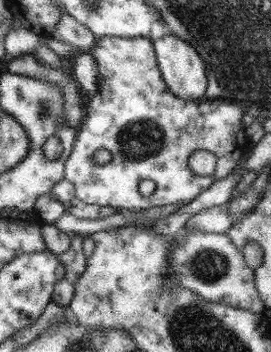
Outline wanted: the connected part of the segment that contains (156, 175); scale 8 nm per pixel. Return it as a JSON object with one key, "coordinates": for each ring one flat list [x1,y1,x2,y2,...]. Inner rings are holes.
{"coordinates":[[104,36,102,38,96,39,95,45,92,50,88,51,97,62,98,74,99,74,99,84,96,95,90,100,90,104,85,108,85,116,80,124,76,135,76,142,74,142,74,147,72,148,72,153,66,163,64,164,64,183,72,184,75,188,75,197,80,201,84,201,86,204,98,205,98,206,117,206,118,208,128,208,132,211,135,210,146,210,147,208,152,208,152,206,164,206,164,204,178,204,180,202,190,202,194,200,195,196,198,196,200,192,206,190,216,179,223,179,228,175,234,168,238,160,242,157,242,154,247,153,254,147,247,137,242,124,243,112,238,105,230,104,229,102,223,101,222,99,208,99,200,100,198,102,192,100,180,100,170,92,167,88,165,80,162,78,157,58,155,55,155,50,153,43,148,39,143,38,122,38,117,36],[100,149,108,150,112,155,112,160,108,164,96,164,94,162,94,153],[196,150,206,150,216,156,216,168,215,174,212,176,198,176,194,174,190,167,188,167,188,159,190,155],[141,180,152,180,156,184,156,190,150,197,143,197,138,192,138,184]]}

